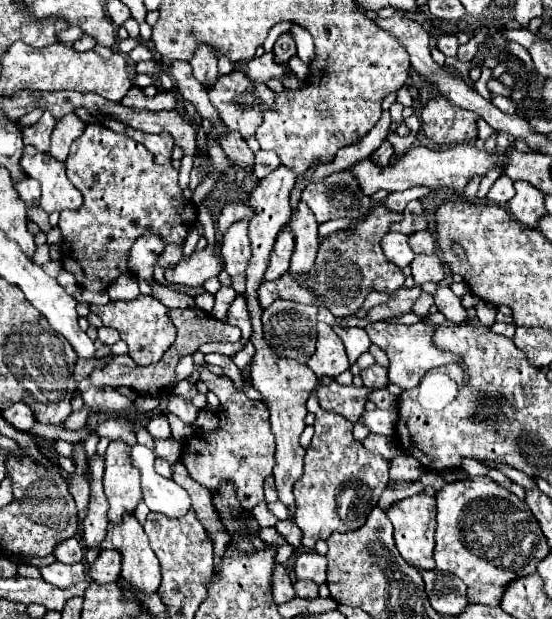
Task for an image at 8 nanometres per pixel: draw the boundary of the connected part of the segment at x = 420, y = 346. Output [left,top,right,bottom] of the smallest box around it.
[365,321,459,389]

